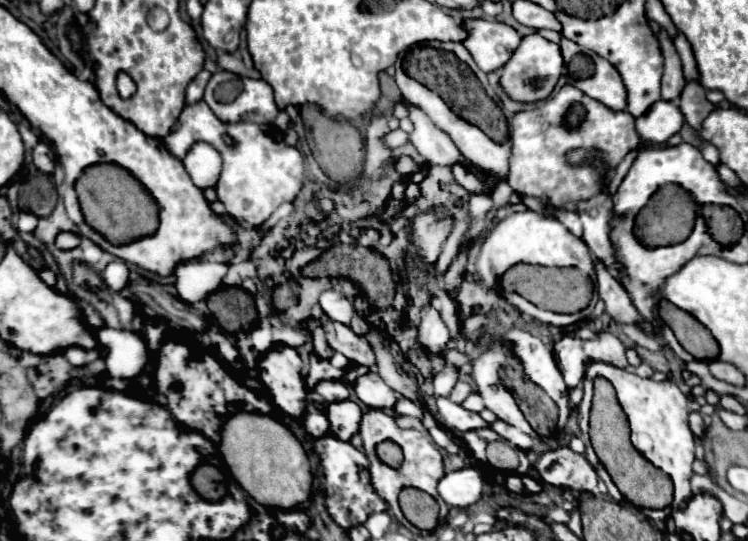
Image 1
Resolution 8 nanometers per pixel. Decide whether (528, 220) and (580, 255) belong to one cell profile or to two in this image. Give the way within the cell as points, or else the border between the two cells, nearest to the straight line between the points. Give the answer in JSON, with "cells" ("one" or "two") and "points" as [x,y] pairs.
{"cells":"one","points":[[554,233]]}

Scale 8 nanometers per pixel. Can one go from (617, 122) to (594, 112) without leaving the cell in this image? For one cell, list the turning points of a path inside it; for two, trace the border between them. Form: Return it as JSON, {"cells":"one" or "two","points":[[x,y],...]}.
{"cells":"one","points":[[606,119]]}

